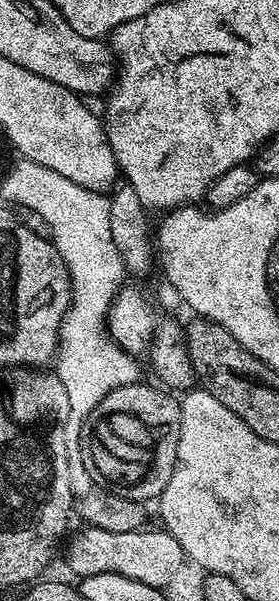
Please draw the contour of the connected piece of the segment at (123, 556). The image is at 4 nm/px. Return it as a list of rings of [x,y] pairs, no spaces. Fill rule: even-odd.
[[[89,525],[81,529],[82,531],[69,538],[65,548],[66,563],[77,577],[112,572],[150,585],[164,583],[178,567],[181,545],[165,529],[143,529],[132,533],[113,533]]]

